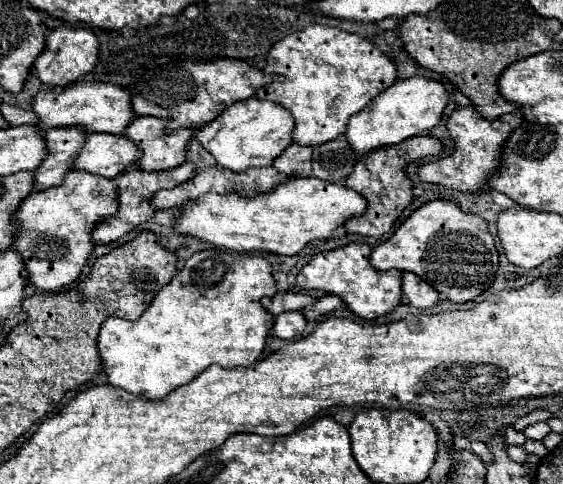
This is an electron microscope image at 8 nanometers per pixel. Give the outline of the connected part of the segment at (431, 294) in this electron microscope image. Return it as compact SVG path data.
M403 272L403 300L415 308L433 308L439 302L439 292L425 284L417 274Z

